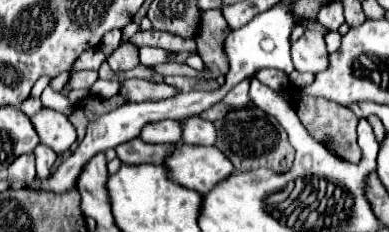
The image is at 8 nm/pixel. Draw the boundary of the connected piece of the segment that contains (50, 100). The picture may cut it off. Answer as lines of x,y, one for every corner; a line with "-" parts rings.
47,86
43,90
40,100
43,102
43,106
47,106
47,108
53,108
53,110
59,110
59,112
67,112
67,114
73,112
73,104
67,100
67,96
63,96
61,92
55,92
51,86

